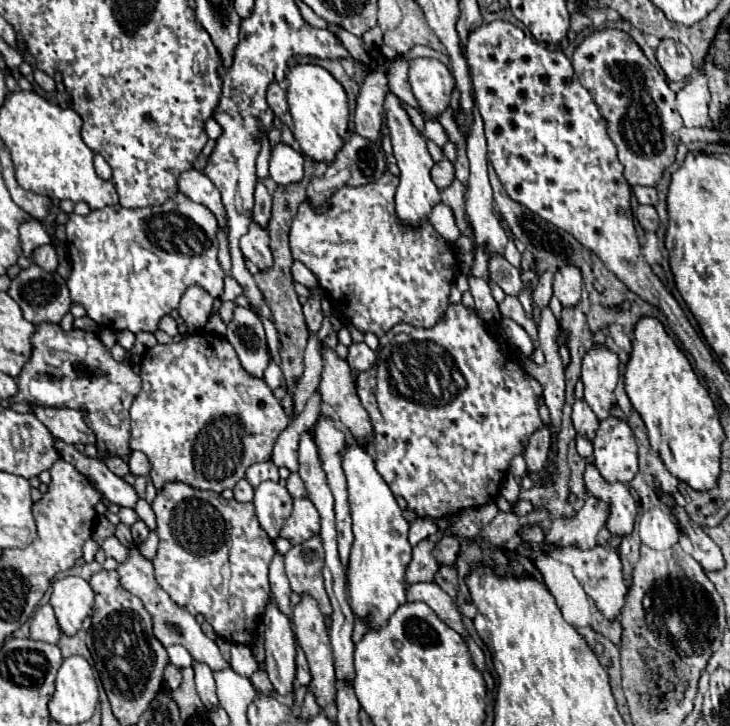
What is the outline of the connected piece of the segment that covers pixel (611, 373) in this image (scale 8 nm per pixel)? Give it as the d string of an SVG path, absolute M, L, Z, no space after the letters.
M592 346L582 360L582 382L584 400L594 410L598 420L610 416L618 376L618 356L604 346Z

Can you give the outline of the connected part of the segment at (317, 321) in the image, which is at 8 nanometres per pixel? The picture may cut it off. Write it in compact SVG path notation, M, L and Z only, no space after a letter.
M312 292L308 298L308 302L304 304L304 318L306 318L306 326L312 334L316 334L322 326L322 310L321 310L321 295L317 292Z

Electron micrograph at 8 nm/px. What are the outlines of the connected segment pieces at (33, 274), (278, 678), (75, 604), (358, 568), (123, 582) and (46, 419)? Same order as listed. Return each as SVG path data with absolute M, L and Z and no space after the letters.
M32 264L30 268L22 270L18 274L18 278L12 280L8 294L22 308L24 318L28 322L32 322L34 326L42 324L42 322L56 322L58 324L62 320L62 316L70 310L70 304L72 304L66 280L60 278L60 274L56 274L56 272L44 272L38 264Z
M270 600L264 612L266 624L266 672L268 678L280 696L288 696L296 678L296 642L292 624L286 614Z
M66 576L52 584L50 604L62 634L74 636L82 628L82 620L92 616L94 592L84 578Z
M348 446L342 458L342 468L348 480L348 498L352 512L354 542L346 566L348 604L356 618L370 630L384 628L386 620L406 602L406 568L412 560L412 546L408 542L408 522L396 504L388 484L376 472L372 456L360 446Z
M134 546L126 558L126 562L122 562L118 566L118 574L120 574L120 586L126 588L128 592L132 592L134 596L138 596L144 604L144 608L150 612L152 616L152 622L154 622L154 636L164 644L164 646L170 646L170 644L182 644L194 660L202 660L202 664L208 664L212 670L222 670L222 668L228 668L230 664L222 658L218 646L214 640L206 638L200 624L196 622L196 618L186 612L182 606L178 606L156 582L154 578L154 568L152 568L152 562L146 560L138 548Z
M32 406L38 420L66 444L96 444L94 432L84 422L82 412L70 408L40 408Z

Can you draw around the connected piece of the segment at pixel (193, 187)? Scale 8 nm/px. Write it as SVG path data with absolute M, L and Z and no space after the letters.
M198 170L182 172L180 178L178 178L178 188L190 200L208 206L216 214L218 224L226 230L226 220L224 220L224 208L222 208L222 202L220 202L220 192L218 192L218 188L210 182L210 178L204 172L198 172Z

